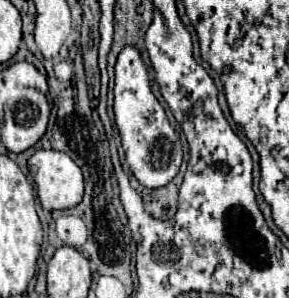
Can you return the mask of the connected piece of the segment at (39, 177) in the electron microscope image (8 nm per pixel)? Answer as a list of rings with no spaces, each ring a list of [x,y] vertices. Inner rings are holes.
[[[38,149],[28,159],[28,171],[30,171],[30,177],[36,183],[42,209],[46,209],[46,211],[66,211],[66,209],[76,207],[82,201],[84,177],[82,177],[80,167],[66,153],[60,153],[60,151],[54,151],[54,149],[50,149],[50,151]]]

